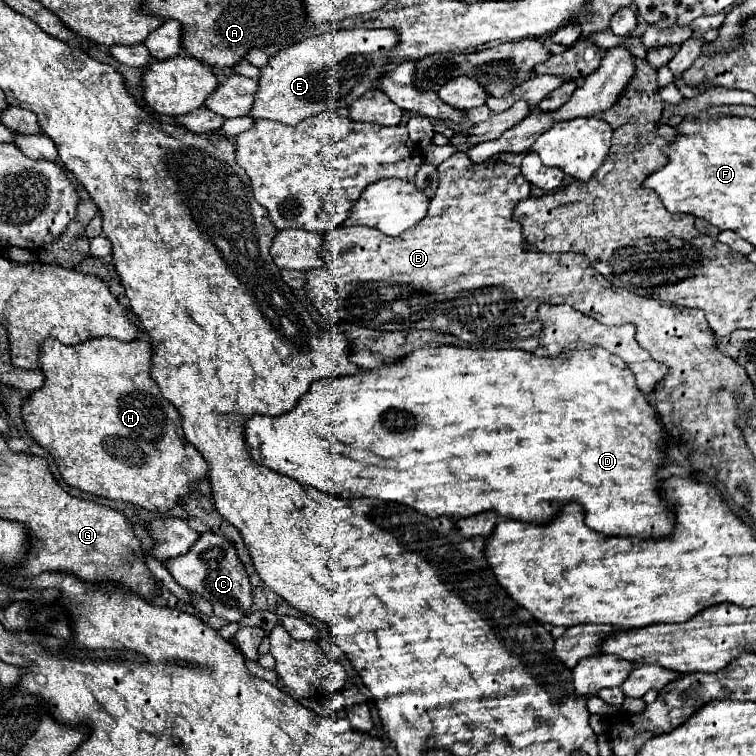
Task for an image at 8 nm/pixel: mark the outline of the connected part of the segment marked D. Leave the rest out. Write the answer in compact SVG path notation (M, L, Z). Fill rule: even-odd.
M430 343L424 347L416 347L408 355L400 357L396 363L382 365L372 371L364 371L360 375L346 375L346 377L332 377L320 379L310 385L310 389L300 397L296 407L284 415L270 417L270 415L252 415L250 421L244 425L244 437L248 451L254 461L260 465L288 475L300 485L312 485L328 495L336 495L342 499L356 499L356 497L376 497L384 501L396 501L408 505L428 517L448 515L454 519L470 517L482 511L498 511L498 515L532 521L532 523L546 523L550 521L562 505L576 501L586 511L586 525L604 535L618 535L618 537L666 537L672 533L676 519L672 509L666 501L658 495L658 475L656 471L666 461L666 455L660 451L660 445L666 443L662 423L654 413L654 407L648 403L645 395L636 387L634 373L628 365L616 357L614 353L606 351L604 347L594 347L588 343L574 343L566 349L560 357L538 357L534 353L522 349L470 349L470 347L456 347L446 343Z

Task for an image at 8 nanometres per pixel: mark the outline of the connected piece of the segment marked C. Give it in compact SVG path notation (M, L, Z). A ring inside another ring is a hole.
M210 531L200 533L196 545L192 545L188 553L166 561L166 569L182 587L210 601L214 607L214 615L218 615L228 623L240 621L240 617L252 605L252 589L250 589L250 581L244 571L244 565L240 563L234 545L218 533L210 533Z

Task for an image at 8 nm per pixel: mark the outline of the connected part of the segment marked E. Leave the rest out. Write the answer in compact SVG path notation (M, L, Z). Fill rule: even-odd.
M394 29L328 31L290 45L260 69L250 117L254 121L270 119L284 125L298 125L302 119L320 111L350 107L364 91L376 87L380 75L396 67L388 61L392 47L396 47Z

